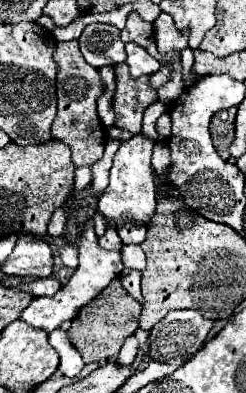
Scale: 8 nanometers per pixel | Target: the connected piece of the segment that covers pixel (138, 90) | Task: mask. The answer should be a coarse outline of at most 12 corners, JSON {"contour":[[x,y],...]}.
{"contour":[[118,63],[114,127],[138,133],[158,101],[150,75],[132,79]]}

